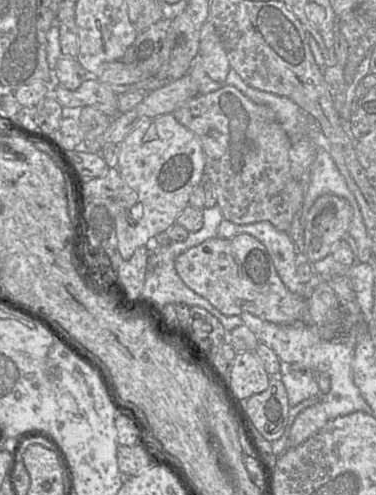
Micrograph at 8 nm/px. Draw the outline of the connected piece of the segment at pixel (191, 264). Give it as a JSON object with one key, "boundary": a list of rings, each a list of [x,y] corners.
{"boundary":[[[242,233],[228,239],[209,238],[177,256],[174,268],[187,287],[224,315],[239,316],[248,312],[276,324],[312,325],[325,340],[340,341],[334,331],[339,301],[330,286],[320,282],[307,299],[290,292],[280,279],[266,247],[250,234]]]}

